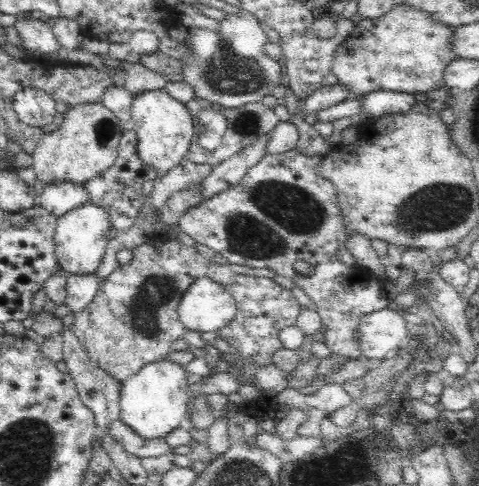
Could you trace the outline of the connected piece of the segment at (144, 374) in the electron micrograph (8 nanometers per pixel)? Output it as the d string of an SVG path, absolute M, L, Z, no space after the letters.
M165 358L144 364L126 379L119 397L120 419L142 438L160 438L185 423L188 397L188 371Z

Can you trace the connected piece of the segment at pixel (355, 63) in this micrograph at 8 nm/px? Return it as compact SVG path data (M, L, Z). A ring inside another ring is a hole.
M394 4L380 18L362 18L352 26L348 36L340 42L331 62L331 74L336 77L338 85L348 89L348 97L360 99L364 95L378 90L416 94L428 93L445 88L444 72L447 66L457 58L451 40L456 26L440 24L425 10L412 8L407 4Z

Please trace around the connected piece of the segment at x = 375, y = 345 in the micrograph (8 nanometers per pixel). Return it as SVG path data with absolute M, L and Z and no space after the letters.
M390 308L362 316L358 324L361 356L382 359L391 355L410 337L406 326L404 317Z

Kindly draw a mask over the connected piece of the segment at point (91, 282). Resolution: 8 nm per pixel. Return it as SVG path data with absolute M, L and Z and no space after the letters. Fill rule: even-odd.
M94 273L91 274L68 274L66 306L73 316L82 311L97 294L100 281Z

